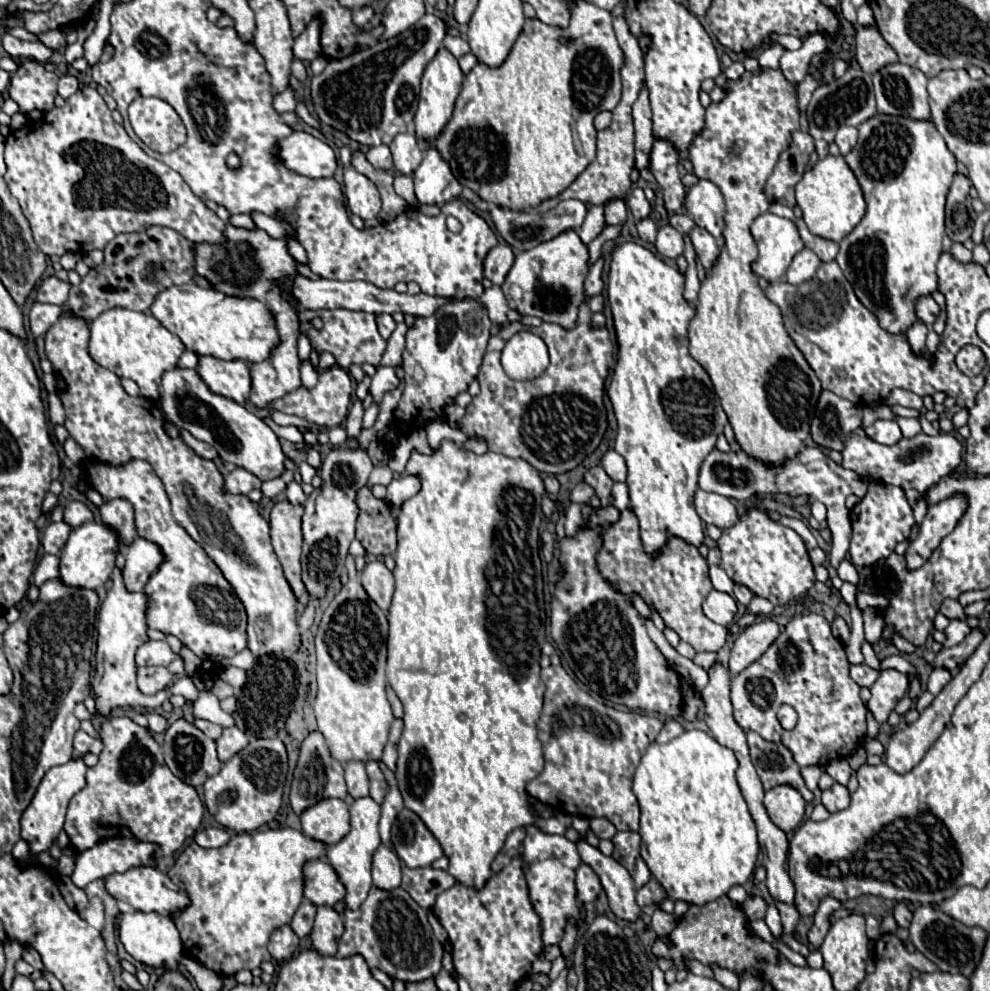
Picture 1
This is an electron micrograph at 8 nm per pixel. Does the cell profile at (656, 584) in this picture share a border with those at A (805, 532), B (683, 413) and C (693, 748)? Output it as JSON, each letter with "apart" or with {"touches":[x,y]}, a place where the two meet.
{"A":"apart","B":{"touches":[664,543]},"C":"apart"}

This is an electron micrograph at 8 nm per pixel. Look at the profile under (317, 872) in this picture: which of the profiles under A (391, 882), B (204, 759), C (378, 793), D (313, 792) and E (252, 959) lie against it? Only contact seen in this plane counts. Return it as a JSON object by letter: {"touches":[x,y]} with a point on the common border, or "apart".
{"A":"apart","B":"apart","C":"apart","D":"apart","E":{"touches":[303,873]}}

